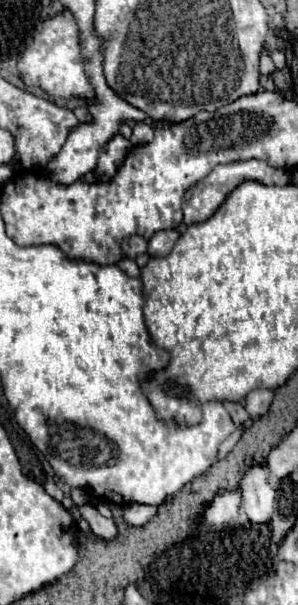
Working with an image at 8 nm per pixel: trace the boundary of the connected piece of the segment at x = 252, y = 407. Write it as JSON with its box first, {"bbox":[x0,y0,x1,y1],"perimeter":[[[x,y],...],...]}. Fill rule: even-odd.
{"bbox":[245,389,273,419],"perimeter":[[[255,389],[245,397],[245,409],[251,415],[251,419],[257,419],[267,413],[269,405],[273,401],[273,391],[269,389]]]}

